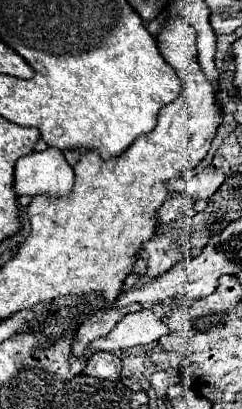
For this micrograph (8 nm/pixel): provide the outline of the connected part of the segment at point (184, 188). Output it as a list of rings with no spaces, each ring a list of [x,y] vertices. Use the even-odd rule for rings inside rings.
[[[206,168],[202,170],[200,174],[192,176],[192,178],[176,178],[172,182],[168,182],[168,188],[178,194],[178,192],[188,192],[190,196],[194,196],[196,200],[204,200],[204,198],[210,198],[224,182],[226,174],[222,170],[216,170],[216,168]]]

